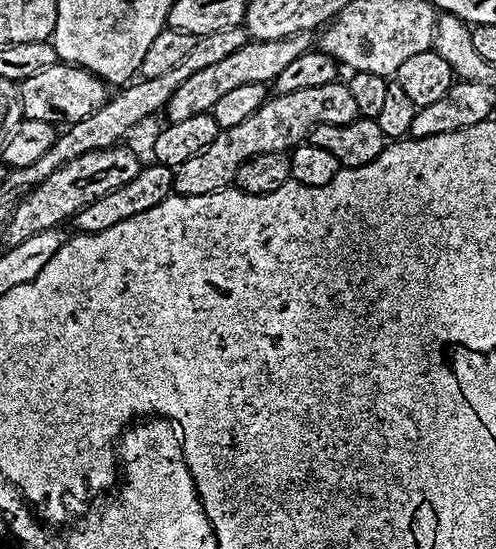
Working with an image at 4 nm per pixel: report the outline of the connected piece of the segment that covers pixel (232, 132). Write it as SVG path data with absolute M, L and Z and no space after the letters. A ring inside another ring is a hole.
M340 80L329 82L323 86L307 87L303 91L291 91L289 94L270 96L243 123L235 123L235 127L227 127L218 131L215 139L199 155L191 155L187 163L176 166L173 175L174 194L207 195L219 189L230 188L237 180L237 169L247 159L261 155L267 151L284 153L292 151L302 144L301 109L310 121L310 126L318 125L350 125L358 120L360 109L348 84Z

